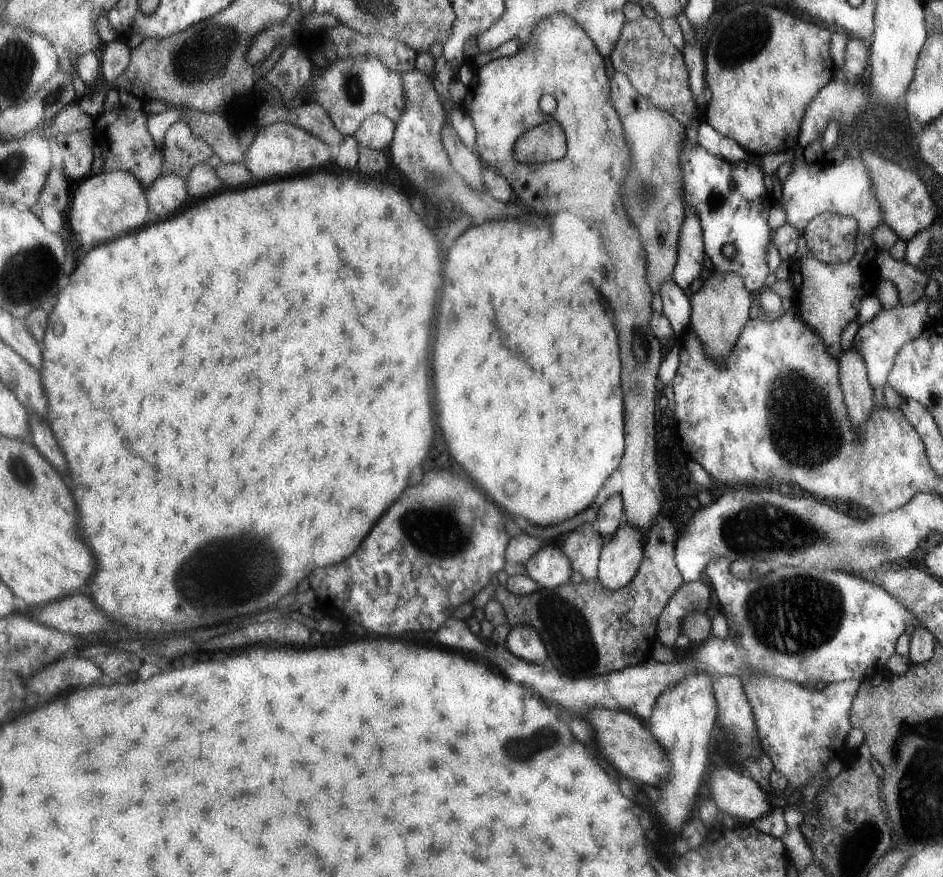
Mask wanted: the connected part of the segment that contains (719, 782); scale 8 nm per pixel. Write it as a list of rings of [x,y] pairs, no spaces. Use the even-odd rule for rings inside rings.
[[[717,768],[705,784],[709,788],[707,798],[715,802],[717,812],[723,816],[727,814],[735,820],[753,822],[773,808],[767,800],[769,794],[765,794],[749,774],[745,776],[729,768]]]

